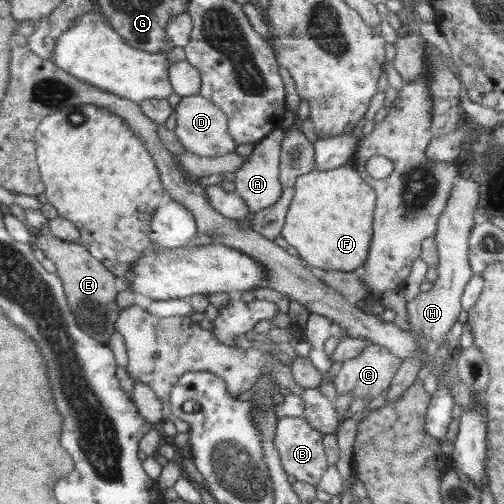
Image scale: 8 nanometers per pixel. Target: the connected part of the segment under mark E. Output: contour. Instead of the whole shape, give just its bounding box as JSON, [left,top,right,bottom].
[32,230,119,344]

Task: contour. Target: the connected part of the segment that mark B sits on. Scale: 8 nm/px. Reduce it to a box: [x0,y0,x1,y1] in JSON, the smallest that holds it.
[273,416,330,486]

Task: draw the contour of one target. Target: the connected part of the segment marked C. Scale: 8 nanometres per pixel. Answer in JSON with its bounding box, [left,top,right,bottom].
[331,343,401,399]

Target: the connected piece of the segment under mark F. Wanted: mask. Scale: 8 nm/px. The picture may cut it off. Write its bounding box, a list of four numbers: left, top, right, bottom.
[281,165,376,272]

